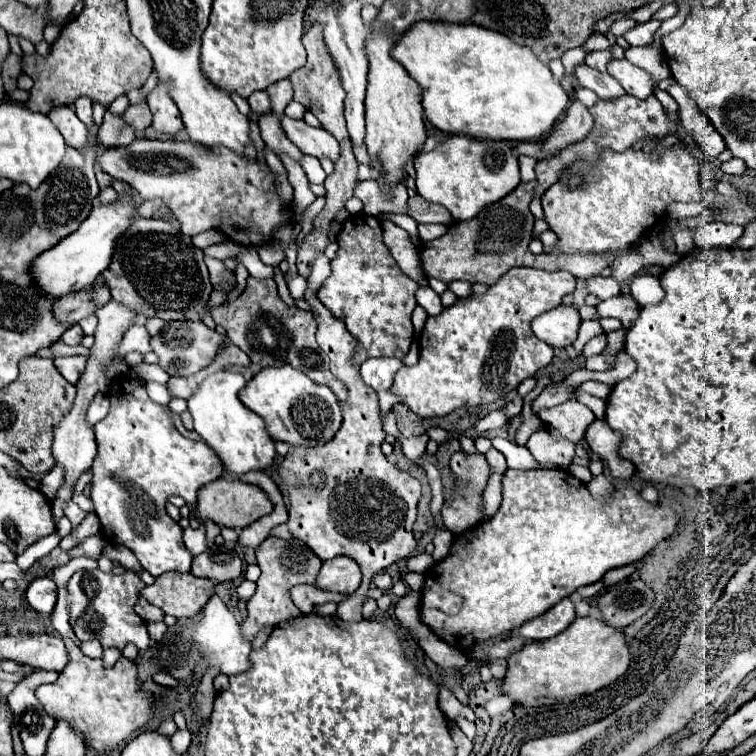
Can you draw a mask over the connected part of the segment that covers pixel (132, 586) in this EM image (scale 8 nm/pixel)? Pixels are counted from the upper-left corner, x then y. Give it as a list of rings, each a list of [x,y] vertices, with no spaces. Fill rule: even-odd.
[[[92,569],[92,571],[76,571],[70,581],[68,581],[68,601],[70,601],[70,625],[76,633],[76,637],[80,641],[90,641],[92,637],[100,641],[100,645],[106,647],[116,647],[116,649],[124,649],[128,643],[134,643],[138,649],[146,649],[150,643],[148,631],[146,631],[146,623],[136,615],[134,605],[140,599],[140,591],[144,589],[142,579],[138,577],[138,573],[134,571],[124,571],[120,575],[116,573],[104,573],[102,569]]]

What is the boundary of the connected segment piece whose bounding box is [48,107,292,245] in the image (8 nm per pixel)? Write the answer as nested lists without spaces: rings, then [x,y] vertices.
[[[54,107],[48,119],[70,147],[82,153],[92,151],[100,169],[128,183],[140,199],[160,197],[180,221],[182,231],[190,237],[208,229],[218,229],[240,245],[260,245],[270,241],[280,225],[292,221],[290,205],[282,203],[276,195],[274,173],[258,161],[234,155],[232,151],[210,151],[192,141],[134,139],[126,147],[100,147],[96,141],[90,145],[88,127],[72,109]]]

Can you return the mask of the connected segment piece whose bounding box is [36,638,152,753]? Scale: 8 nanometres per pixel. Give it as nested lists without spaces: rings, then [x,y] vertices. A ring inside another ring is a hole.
[[[63,638],[63,641],[70,651],[70,663],[62,669],[56,683],[38,687],[36,697],[48,715],[70,721],[74,729],[84,735],[86,745],[106,753],[126,741],[152,717],[152,701],[138,689],[136,665],[132,661],[122,657],[114,667],[104,669],[102,659],[84,657],[70,638]]]

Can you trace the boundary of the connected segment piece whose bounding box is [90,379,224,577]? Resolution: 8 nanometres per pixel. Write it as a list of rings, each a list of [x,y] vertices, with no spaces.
[[[118,379],[110,385],[108,395],[110,395],[110,411],[102,421],[96,423],[98,453],[92,463],[94,479],[90,493],[90,499],[94,501],[94,513],[102,523],[102,539],[106,543],[128,547],[152,577],[160,577],[166,571],[188,573],[192,555],[184,547],[182,527],[166,513],[166,503],[172,495],[178,495],[187,504],[195,504],[198,489],[222,477],[224,465],[204,441],[190,441],[184,435],[180,435],[180,431],[172,423],[170,407],[154,403],[148,397],[144,385],[136,385],[130,379]]]

